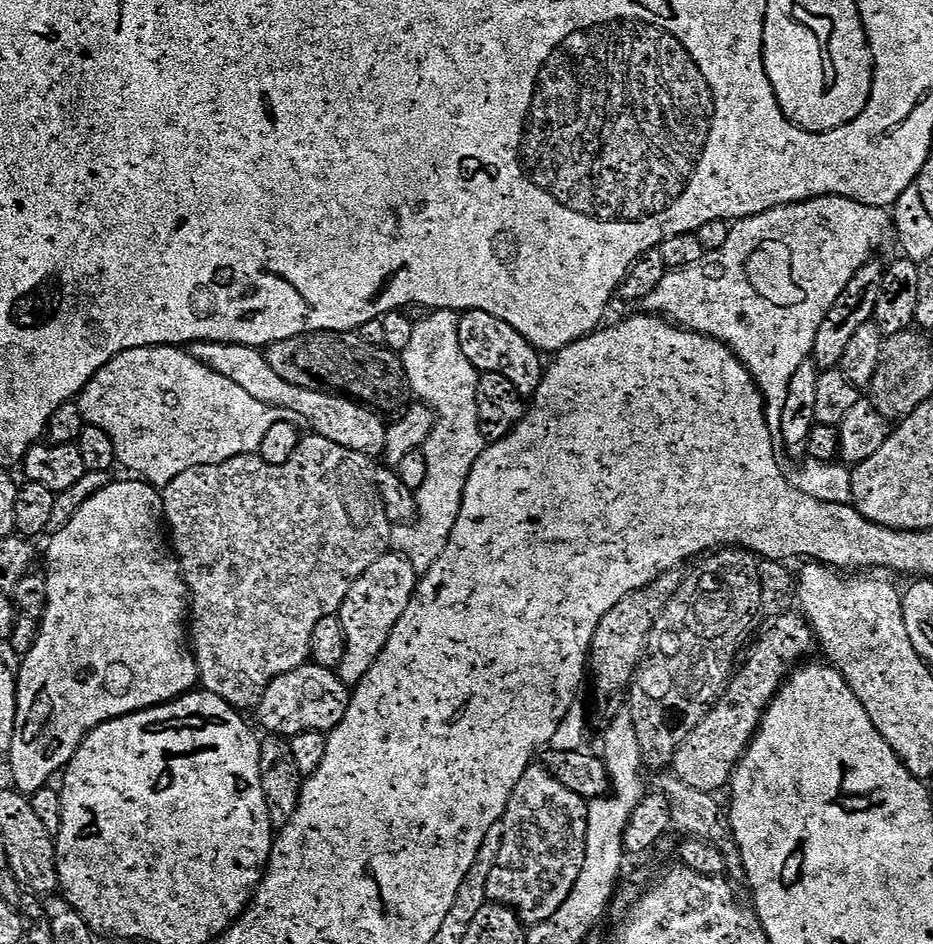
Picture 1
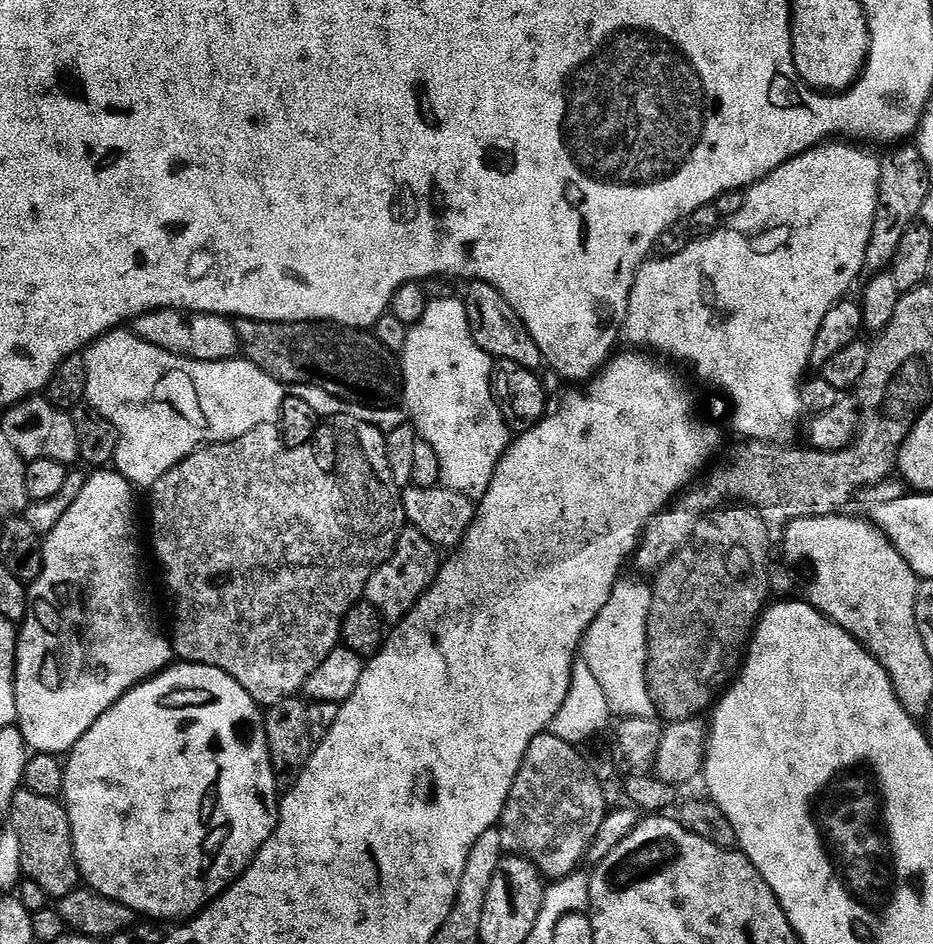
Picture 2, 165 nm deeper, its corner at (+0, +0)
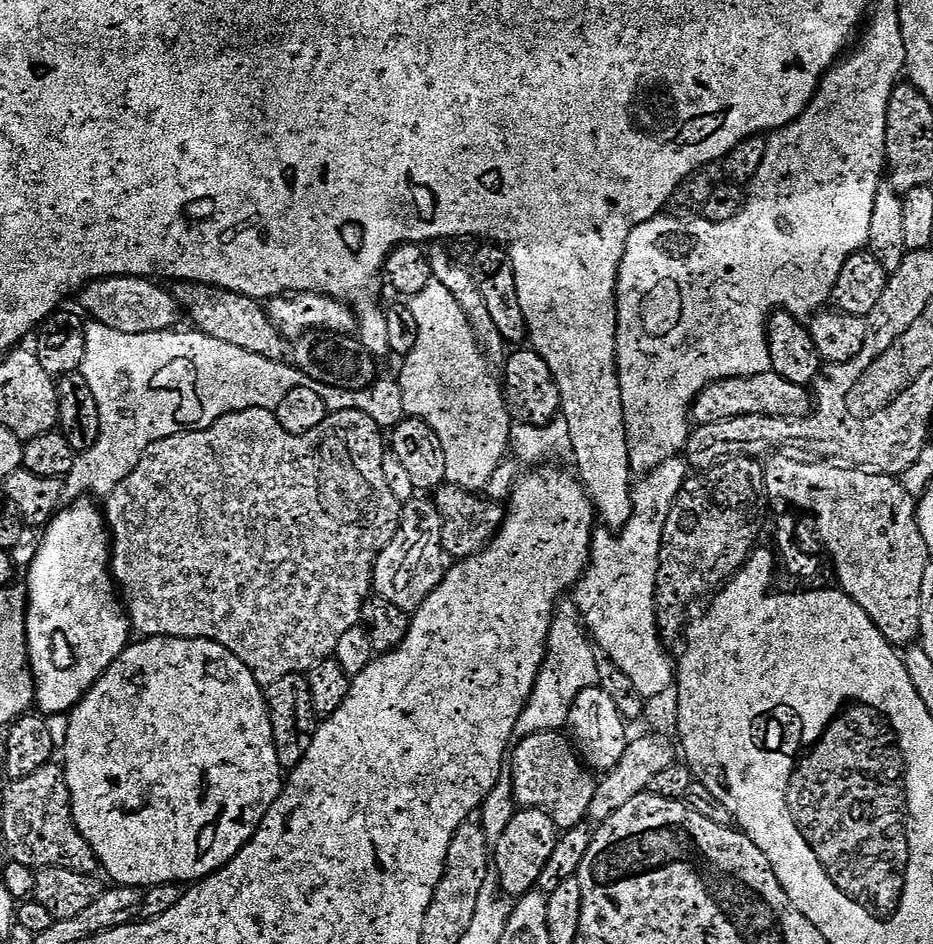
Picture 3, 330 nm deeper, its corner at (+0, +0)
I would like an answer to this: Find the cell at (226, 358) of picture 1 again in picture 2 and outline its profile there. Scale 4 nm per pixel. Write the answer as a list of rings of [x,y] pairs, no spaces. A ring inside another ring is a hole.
[[[158,310],[139,316],[134,321],[134,331],[138,338],[142,338],[142,342],[150,342],[150,346],[158,346],[158,350],[166,350],[187,360],[218,362],[233,359],[238,352],[234,324],[226,316],[201,316],[198,312]]]

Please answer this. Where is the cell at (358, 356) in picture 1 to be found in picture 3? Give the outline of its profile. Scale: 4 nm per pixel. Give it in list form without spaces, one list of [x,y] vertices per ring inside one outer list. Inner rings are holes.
[[[189,280],[173,283],[170,291],[174,299],[182,305],[187,317],[189,314],[196,323],[193,325],[210,338],[218,338],[218,342],[230,342],[230,346],[238,346],[238,350],[258,354],[267,360],[287,362],[317,385],[326,384],[329,389],[362,391],[377,383],[377,357],[366,350],[364,343],[355,335],[317,330],[295,337],[293,343],[272,325],[265,305],[254,298],[246,298],[246,294],[234,294],[234,290],[222,290],[213,284],[199,284]]]

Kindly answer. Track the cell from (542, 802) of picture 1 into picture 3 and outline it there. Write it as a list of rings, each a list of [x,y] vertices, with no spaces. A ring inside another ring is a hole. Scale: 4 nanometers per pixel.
[[[557,730],[535,732],[523,737],[519,742],[515,745],[510,758],[510,772],[512,768],[510,792],[513,801],[522,808],[537,808],[550,813],[553,815],[557,828],[564,832],[585,823],[589,819],[590,802],[594,802],[598,780],[580,758],[571,739]]]

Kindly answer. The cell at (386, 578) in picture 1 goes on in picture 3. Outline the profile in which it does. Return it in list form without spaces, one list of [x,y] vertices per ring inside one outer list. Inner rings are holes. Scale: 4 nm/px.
[[[415,496],[405,501],[400,511],[400,528],[375,563],[372,575],[375,595],[394,602],[394,606],[409,614],[420,608],[429,594],[444,581],[446,556],[441,536],[441,515],[431,499]]]

